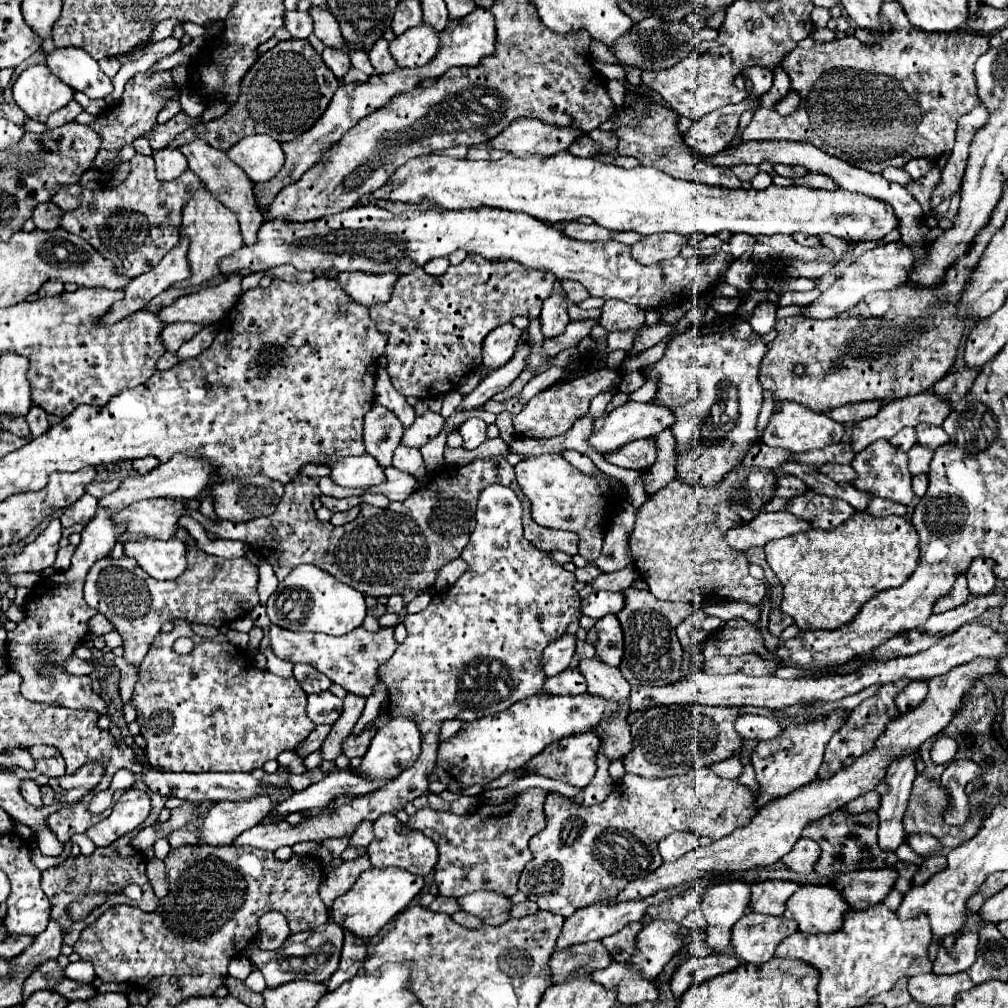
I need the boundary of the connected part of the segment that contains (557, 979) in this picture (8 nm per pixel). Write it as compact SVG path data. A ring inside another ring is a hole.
M591 941L583 945L573 945L565 951L557 951L551 957L549 973L553 973L553 985L567 981L577 971L595 971L605 969L613 957L609 957L609 951L601 945L601 941Z

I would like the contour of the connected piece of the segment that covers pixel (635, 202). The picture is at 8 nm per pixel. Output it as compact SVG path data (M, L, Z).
M567 151L557 153L547 159L535 157L513 157L505 155L499 161L467 161L467 159L453 159L453 157L441 157L441 155L421 155L411 161L407 161L403 167L399 167L389 181L373 193L375 199L387 197L391 201L409 201L409 203L421 203L425 197L445 209L479 209L479 207L499 207L507 211L523 211L535 219L541 219L545 223L559 223L559 221L577 221L581 215L591 217L597 225L603 225L609 231L637 231L641 235L661 233L661 231L673 231L679 235L693 235L697 231L703 231L707 235L715 235L723 229L731 233L745 233L751 237L757 235L835 235L845 241L879 241L887 233L891 233L899 219L893 213L893 207L885 201L877 201L873 197L867 197L863 193L845 191L845 189L811 189L803 185L791 185L791 187L779 187L769 185L767 189L727 189L727 187L711 187L703 183L683 181L665 175L663 171L657 171L653 167L633 167L633 169L621 169L611 163L601 163L599 159L583 159L575 157Z

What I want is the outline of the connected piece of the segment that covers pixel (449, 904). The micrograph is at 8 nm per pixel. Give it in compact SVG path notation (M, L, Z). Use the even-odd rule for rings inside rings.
M435 897L435 901L431 903L429 907L431 911L437 911L437 913L447 913L447 915L453 915L455 911L461 909L461 905L457 905L457 899L453 897Z

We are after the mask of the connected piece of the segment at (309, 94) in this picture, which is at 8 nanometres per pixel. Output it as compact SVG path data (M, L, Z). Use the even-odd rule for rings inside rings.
M281 41L279 45L263 53L249 69L249 73L241 81L239 101L223 117L193 125L185 133L177 135L169 143L169 149L179 149L181 145L199 137L207 145L225 151L243 137L255 133L267 133L279 143L293 141L301 133L309 131L311 125L325 113L339 85L341 83L337 81L337 77L333 77L333 71L323 63L321 53L317 53L309 41Z

